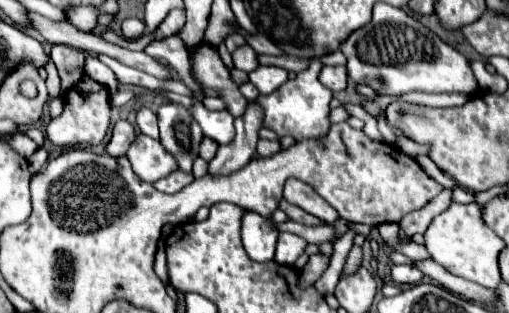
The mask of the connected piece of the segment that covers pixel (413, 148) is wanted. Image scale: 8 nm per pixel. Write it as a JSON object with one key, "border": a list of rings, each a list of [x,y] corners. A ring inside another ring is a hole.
{"border":[[[396,133],[396,139],[398,139],[398,147],[402,149],[402,151],[406,151],[408,155],[412,155],[414,159],[418,157],[418,155],[426,155],[426,147],[422,147],[422,145],[418,145],[418,143],[414,143],[412,139],[408,139],[406,135],[402,135],[402,133]]]}

